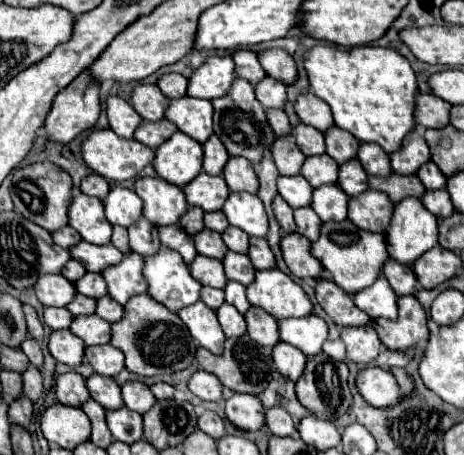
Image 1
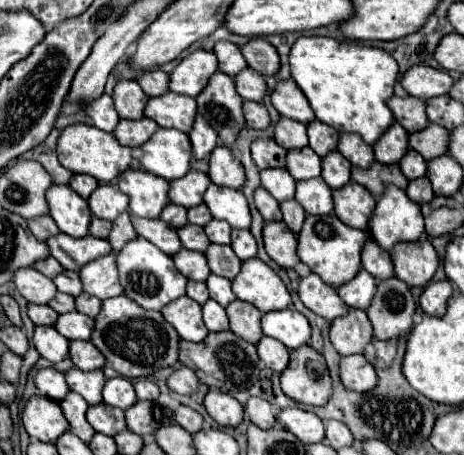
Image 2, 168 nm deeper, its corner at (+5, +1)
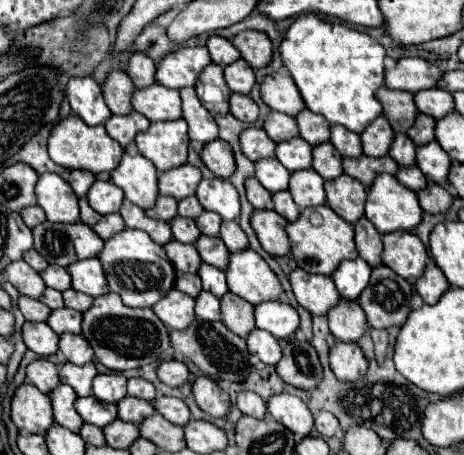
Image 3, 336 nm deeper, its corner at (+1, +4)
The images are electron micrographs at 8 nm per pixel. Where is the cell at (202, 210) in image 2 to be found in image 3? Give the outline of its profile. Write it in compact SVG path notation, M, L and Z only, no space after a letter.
M188 196L188 198L182 198L178 202L178 214L180 216L196 218L196 216L200 216L200 212L202 212L202 206L200 206L200 202L198 202L196 196Z

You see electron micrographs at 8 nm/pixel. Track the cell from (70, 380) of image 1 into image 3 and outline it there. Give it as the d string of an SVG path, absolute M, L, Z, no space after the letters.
M40 358L40 360L30 362L30 364L26 366L26 378L28 378L40 392L44 392L44 394L50 394L50 390L60 384L56 364L52 364L52 362L46 360L46 358Z

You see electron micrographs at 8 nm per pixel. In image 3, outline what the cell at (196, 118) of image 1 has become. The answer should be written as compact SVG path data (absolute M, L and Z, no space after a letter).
M152 84L150 88L134 90L130 104L150 122L182 118L182 100L178 90L170 90L162 84Z

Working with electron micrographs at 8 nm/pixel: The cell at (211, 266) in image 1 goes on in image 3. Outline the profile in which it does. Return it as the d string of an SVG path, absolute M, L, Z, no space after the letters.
M170 240L168 244L164 244L164 248L166 248L166 256L168 256L170 264L174 264L176 272L190 272L190 274L198 272L202 258L198 256L198 250L194 244L182 244L178 240Z

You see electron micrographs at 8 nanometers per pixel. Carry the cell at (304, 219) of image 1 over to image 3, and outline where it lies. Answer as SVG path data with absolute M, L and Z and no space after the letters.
M282 190L282 192L272 194L272 200L274 200L274 210L280 216L284 216L288 222L294 222L300 216L300 210L294 204L294 200L292 200L292 196L290 196L288 190Z

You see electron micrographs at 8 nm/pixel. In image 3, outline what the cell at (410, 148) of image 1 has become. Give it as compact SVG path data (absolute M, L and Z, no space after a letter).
M378 116L376 120L372 120L366 130L360 134L360 142L362 142L362 150L366 156L386 156L390 142L394 140L394 132L390 122L384 116Z

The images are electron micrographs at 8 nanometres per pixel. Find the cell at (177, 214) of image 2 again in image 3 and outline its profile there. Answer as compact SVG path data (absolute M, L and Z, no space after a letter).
M158 196L154 208L146 210L146 214L152 216L152 218L158 218L158 220L170 222L170 220L178 214L178 212L176 212L176 204L178 204L178 202L176 202L174 198L170 198L170 196Z

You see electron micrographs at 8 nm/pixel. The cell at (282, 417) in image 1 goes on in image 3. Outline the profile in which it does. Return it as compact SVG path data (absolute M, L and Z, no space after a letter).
M240 392L238 398L236 398L236 406L246 416L254 416L254 418L264 418L266 416L264 400L254 392Z

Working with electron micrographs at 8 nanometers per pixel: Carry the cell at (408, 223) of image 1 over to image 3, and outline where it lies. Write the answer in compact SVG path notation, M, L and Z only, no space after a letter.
M376 176L366 198L366 218L380 234L414 230L422 220L422 208L414 190L402 186L394 176Z

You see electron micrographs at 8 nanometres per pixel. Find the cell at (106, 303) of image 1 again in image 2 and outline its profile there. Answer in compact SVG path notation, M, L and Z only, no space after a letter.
M82 293L76 297L76 309L88 317L96 317L98 311L102 311L102 301L98 297Z

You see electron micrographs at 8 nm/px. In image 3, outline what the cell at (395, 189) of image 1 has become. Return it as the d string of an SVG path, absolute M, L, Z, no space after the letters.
M360 156L360 158L342 158L342 170L344 170L344 174L354 176L368 188L372 184L372 180L376 178L376 174L380 174L380 172L396 174L398 164L390 156L380 156L380 158Z

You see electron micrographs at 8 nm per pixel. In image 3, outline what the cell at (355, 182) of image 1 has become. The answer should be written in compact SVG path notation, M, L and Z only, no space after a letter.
M322 142L312 150L312 168L324 180L334 180L342 174L342 156L332 148L330 142Z

